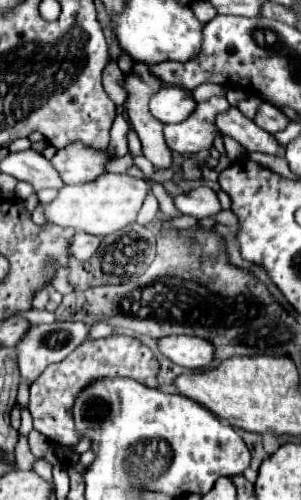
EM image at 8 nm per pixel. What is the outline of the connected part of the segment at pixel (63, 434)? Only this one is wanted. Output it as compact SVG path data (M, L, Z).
M110 335L96 341L84 341L70 357L46 367L44 373L32 383L28 409L34 417L34 429L58 445L72 447L78 443L80 437L76 435L70 411L76 395L88 383L92 383L98 377L110 377L110 375L122 375L144 383L146 379L156 377L156 373L158 373L158 361L154 353L134 337Z

